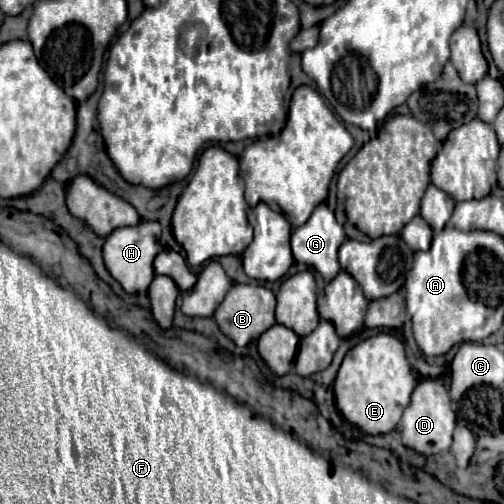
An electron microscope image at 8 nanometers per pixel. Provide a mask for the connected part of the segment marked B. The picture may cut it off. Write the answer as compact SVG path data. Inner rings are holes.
M233 285L225 295L223 303L215 311L215 321L219 329L239 347L245 347L249 341L257 339L265 329L275 323L275 295L261 285Z

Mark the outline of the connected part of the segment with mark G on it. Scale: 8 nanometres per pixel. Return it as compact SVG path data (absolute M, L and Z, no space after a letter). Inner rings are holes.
M325 203L315 207L309 221L305 225L293 229L293 233L291 233L291 249L293 249L295 261L313 267L325 279L325 283L329 283L341 271L339 261L337 261L337 249L343 241L345 241L343 227L335 221L335 213Z

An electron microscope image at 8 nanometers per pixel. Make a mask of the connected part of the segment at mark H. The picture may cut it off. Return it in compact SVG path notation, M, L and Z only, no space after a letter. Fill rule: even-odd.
M141 221L135 227L125 227L125 229L115 229L103 245L103 259L107 271L121 283L121 287L127 293L147 293L155 271L153 271L153 259L161 251L159 245L161 237L161 225L153 221Z

